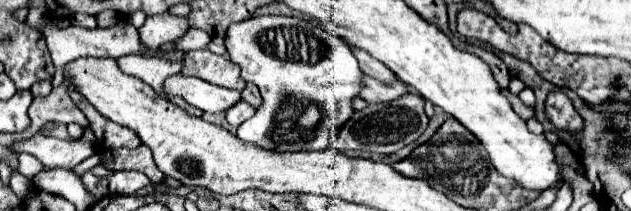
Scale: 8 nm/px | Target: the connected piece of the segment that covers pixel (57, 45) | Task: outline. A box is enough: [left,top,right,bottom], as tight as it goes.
[40,20,186,88]

